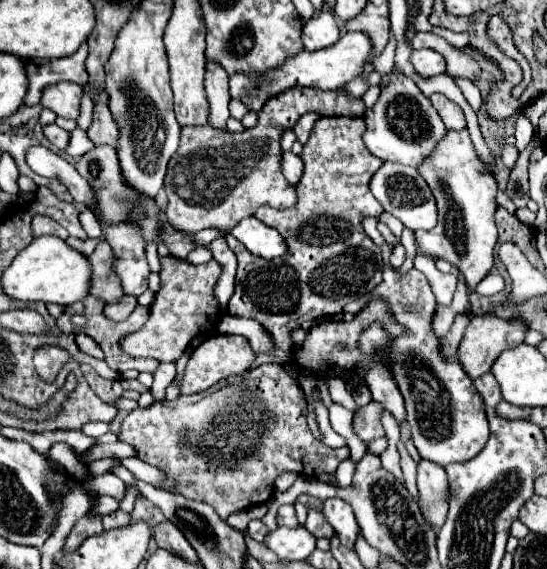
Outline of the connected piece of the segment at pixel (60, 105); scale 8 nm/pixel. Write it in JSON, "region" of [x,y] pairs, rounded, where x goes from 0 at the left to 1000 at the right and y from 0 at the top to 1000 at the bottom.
{"region":[[[108,142],[97,149],[86,149],[75,167],[79,188],[101,195],[112,206],[122,209],[141,209],[144,202],[144,178],[148,178],[148,149],[126,146],[126,142]]]}

